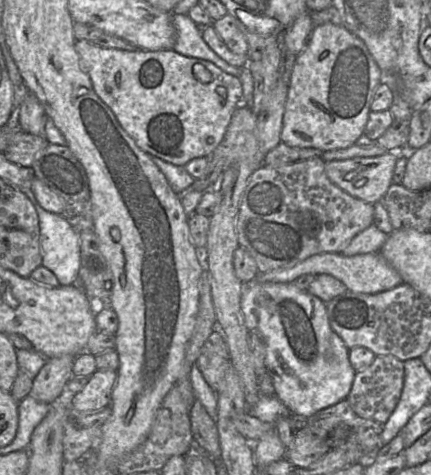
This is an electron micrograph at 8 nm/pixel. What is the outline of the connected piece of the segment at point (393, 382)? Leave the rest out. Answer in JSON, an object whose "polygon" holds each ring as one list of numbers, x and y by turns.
{"polygon":[[392,355,376,356,369,367,356,372,347,400,360,417,384,424,399,402,403,384,404,361]]}

